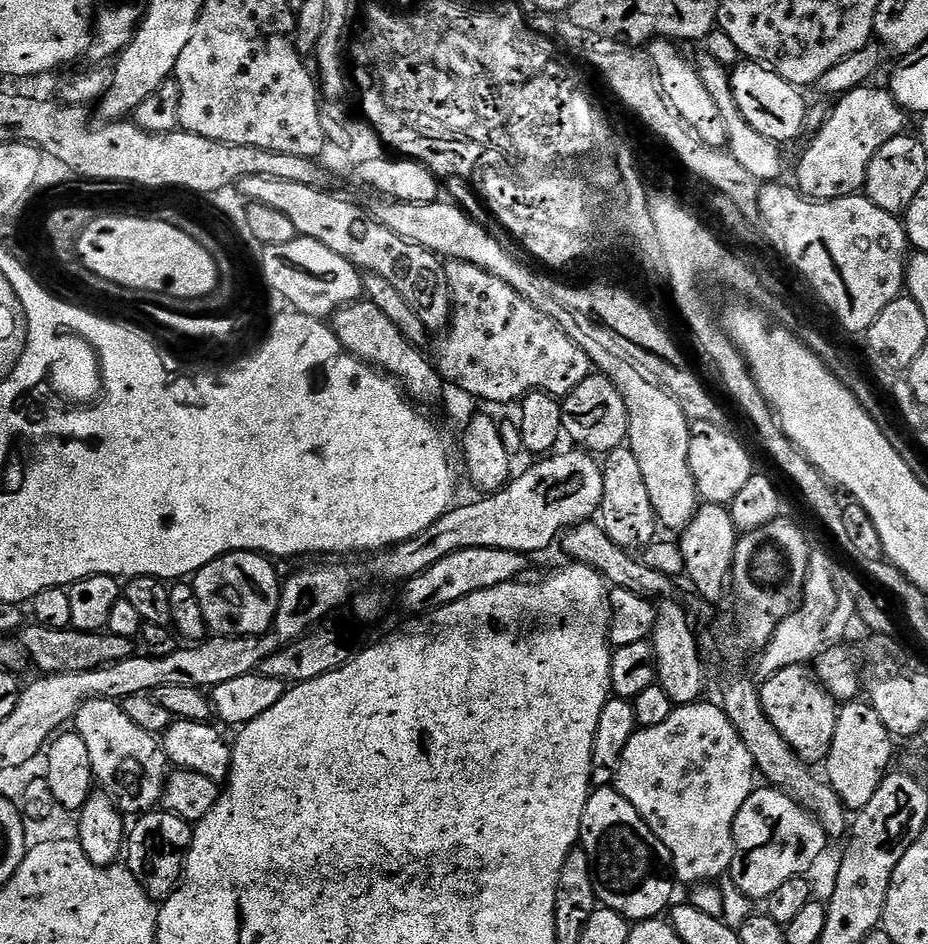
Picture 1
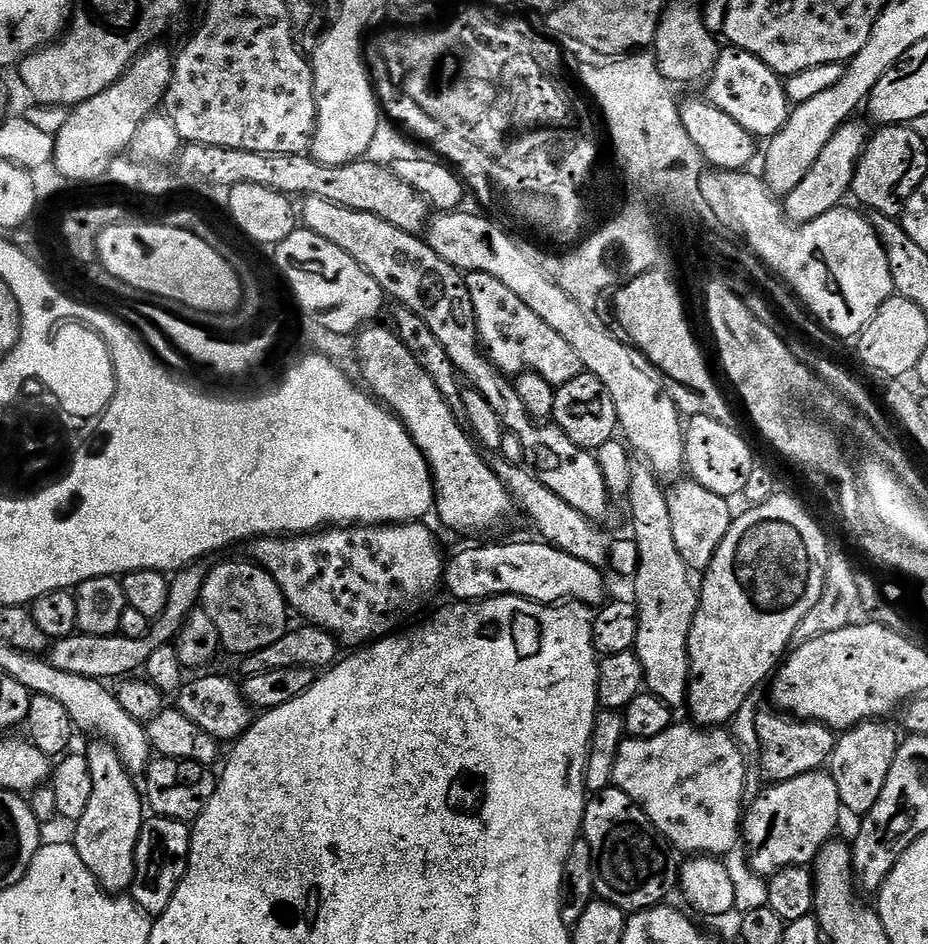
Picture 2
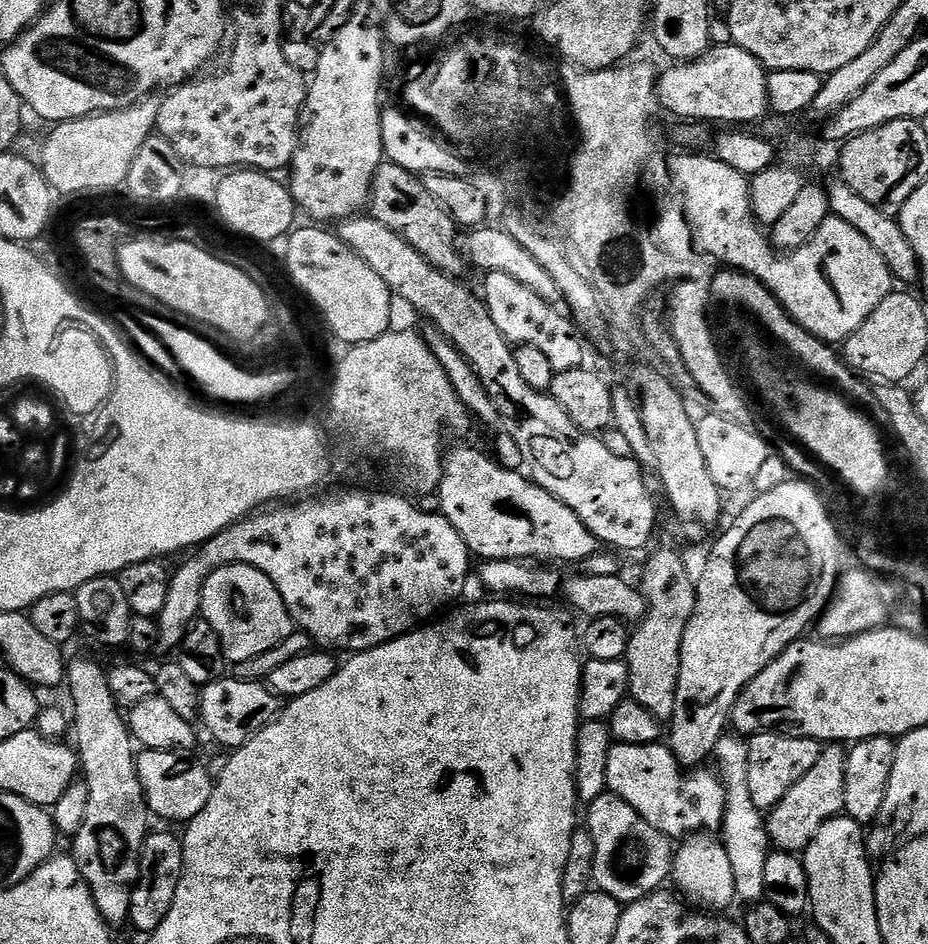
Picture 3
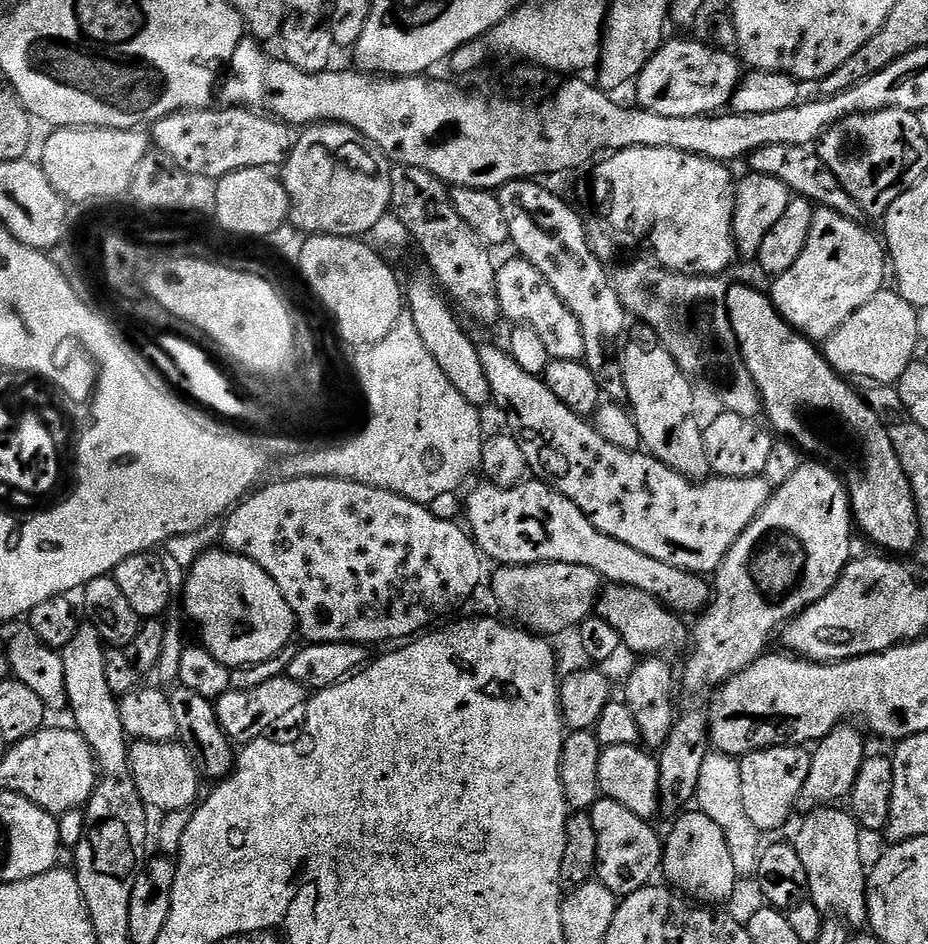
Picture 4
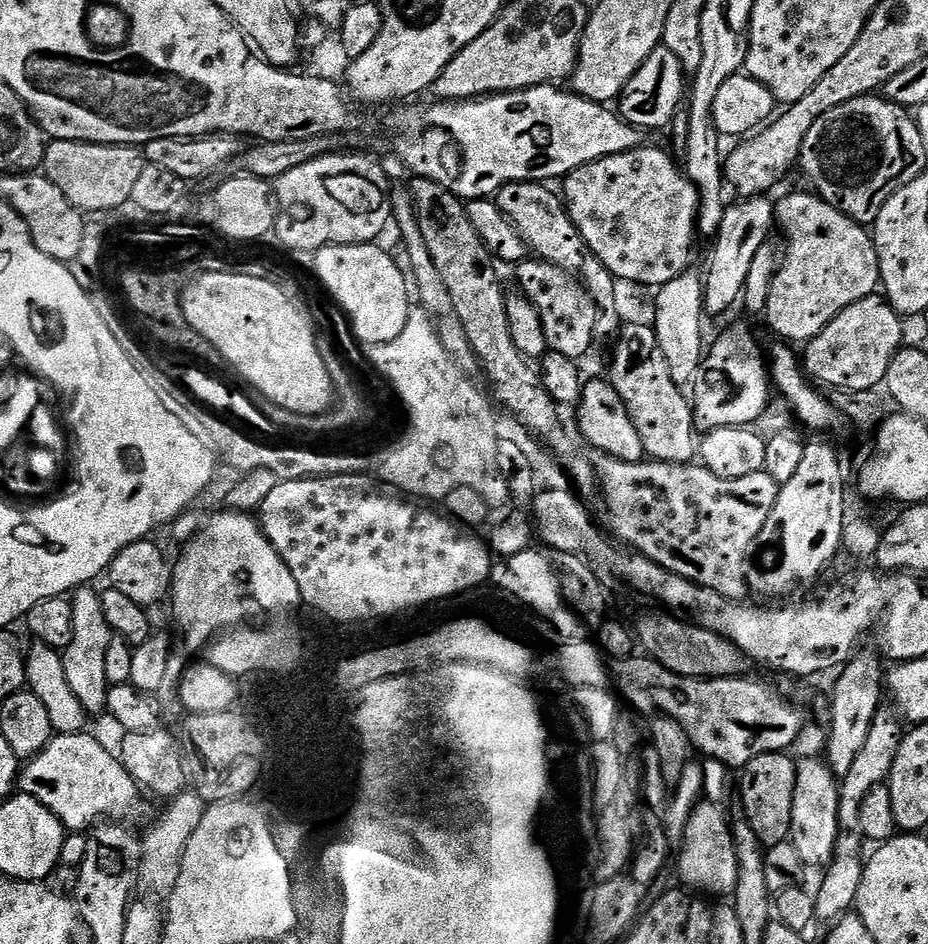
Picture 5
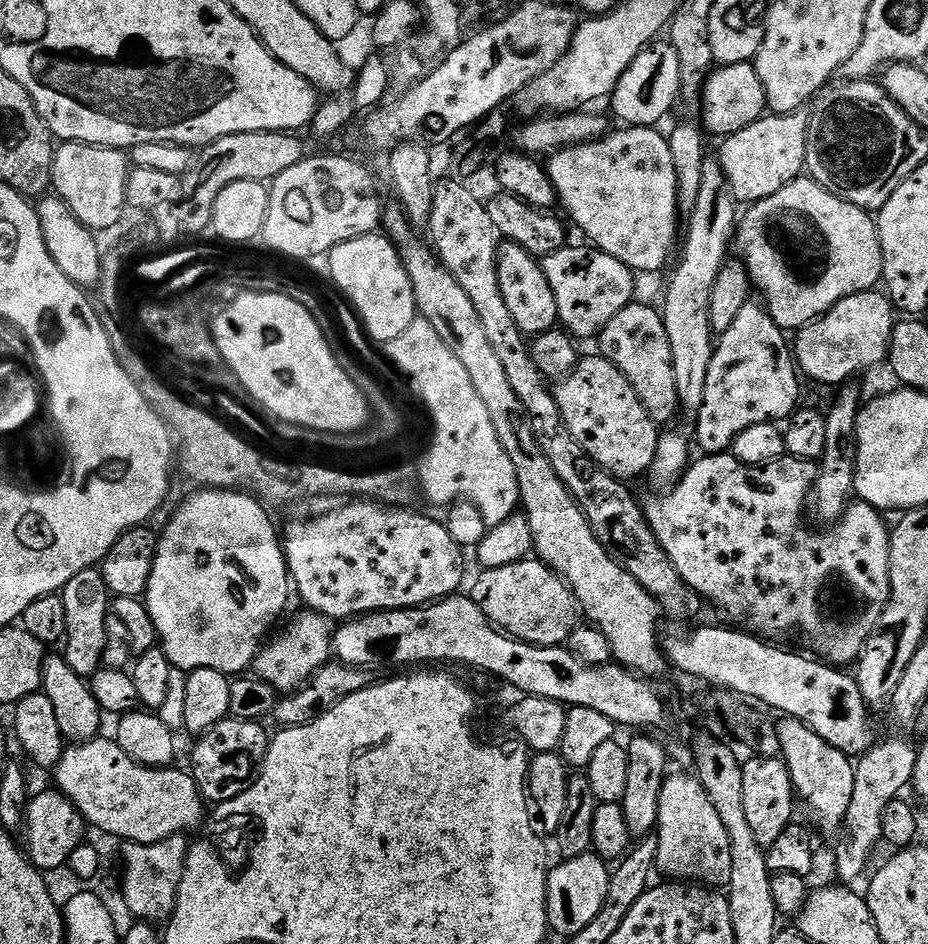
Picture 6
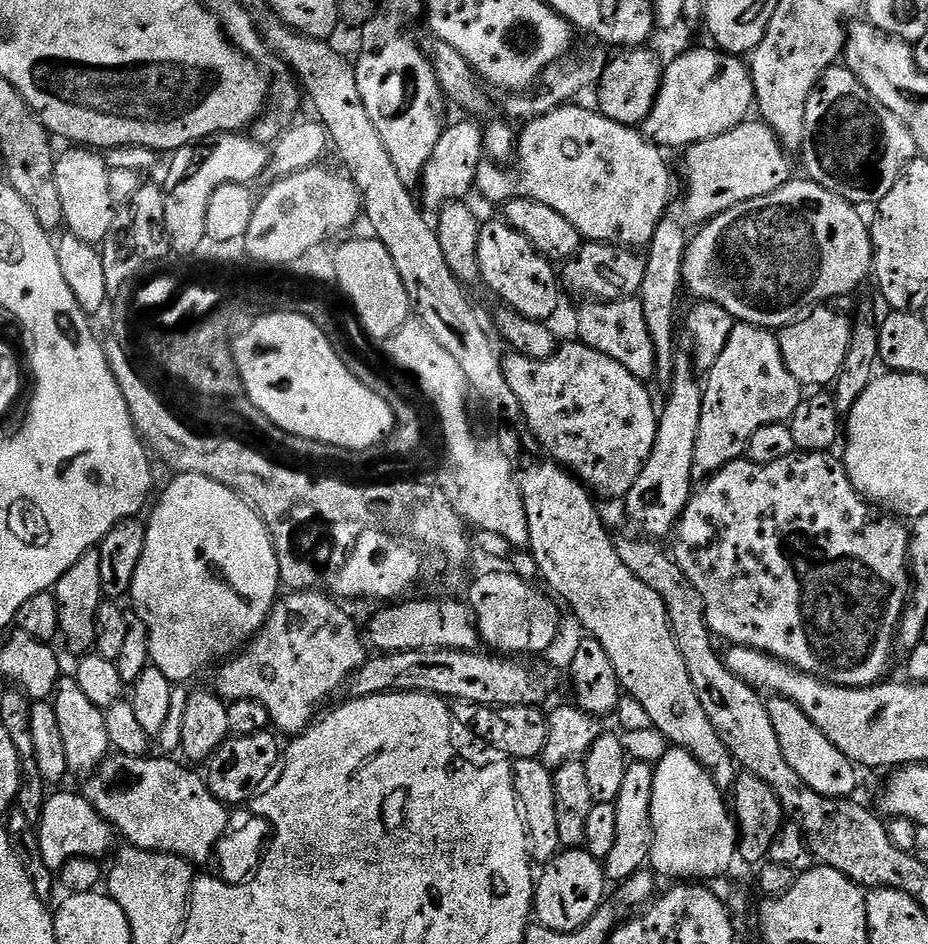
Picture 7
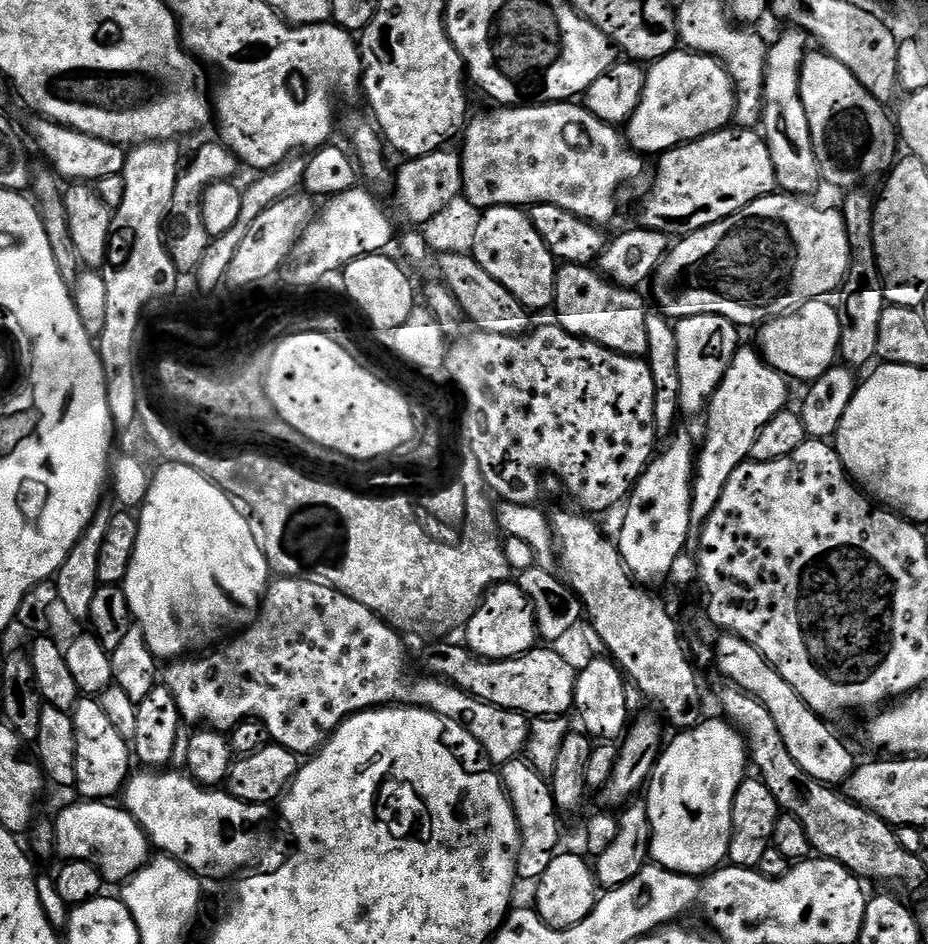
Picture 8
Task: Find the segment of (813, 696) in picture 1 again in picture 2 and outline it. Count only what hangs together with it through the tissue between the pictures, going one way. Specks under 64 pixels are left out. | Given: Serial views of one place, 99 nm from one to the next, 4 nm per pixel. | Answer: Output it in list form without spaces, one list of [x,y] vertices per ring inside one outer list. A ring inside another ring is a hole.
[[[760,710],[757,714],[757,734],[760,743],[758,763],[769,781],[798,778],[807,772],[823,769],[831,761],[832,751],[838,739],[833,729],[813,720],[797,720],[772,712]]]

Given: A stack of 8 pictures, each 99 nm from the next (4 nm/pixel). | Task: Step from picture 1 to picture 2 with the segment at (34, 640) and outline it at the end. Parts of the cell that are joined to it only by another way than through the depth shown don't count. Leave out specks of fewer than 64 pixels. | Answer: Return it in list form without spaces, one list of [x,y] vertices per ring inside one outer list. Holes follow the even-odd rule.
[[[203,563],[189,564],[188,567],[180,569],[171,577],[171,587],[168,589],[168,601],[166,610],[151,621],[148,635],[135,640],[122,635],[114,636],[91,636],[80,632],[74,636],[67,636],[61,640],[51,641],[46,652],[46,659],[52,664],[54,670],[62,670],[62,674],[78,674],[82,678],[109,682],[108,680],[119,681],[121,678],[128,678],[131,672],[140,672],[144,663],[158,650],[158,646],[170,644],[175,641],[176,635],[182,630],[186,618],[201,603],[204,591],[204,579],[208,577],[209,569],[203,568]]]

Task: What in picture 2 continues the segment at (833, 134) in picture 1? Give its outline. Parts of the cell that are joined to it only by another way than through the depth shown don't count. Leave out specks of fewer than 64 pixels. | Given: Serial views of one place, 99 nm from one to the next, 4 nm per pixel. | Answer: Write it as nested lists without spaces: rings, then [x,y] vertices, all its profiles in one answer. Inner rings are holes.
[[[856,118],[849,120],[832,135],[830,142],[822,146],[822,152],[818,154],[814,166],[810,166],[806,178],[802,178],[802,182],[798,182],[798,186],[794,186],[794,190],[790,190],[790,194],[783,197],[784,215],[792,223],[814,222],[814,218],[822,218],[822,214],[826,214],[831,208],[839,208],[845,203],[844,195],[849,195],[856,164],[870,139],[867,126],[858,121]]]

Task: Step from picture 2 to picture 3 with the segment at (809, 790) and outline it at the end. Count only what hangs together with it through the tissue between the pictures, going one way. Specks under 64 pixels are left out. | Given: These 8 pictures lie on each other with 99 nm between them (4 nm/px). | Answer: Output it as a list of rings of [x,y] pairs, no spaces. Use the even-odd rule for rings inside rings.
[[[825,747],[813,768],[801,780],[794,782],[794,786],[790,786],[790,794],[786,794],[786,798],[767,813],[768,837],[779,851],[803,853],[824,823],[844,812],[847,757],[843,747]]]

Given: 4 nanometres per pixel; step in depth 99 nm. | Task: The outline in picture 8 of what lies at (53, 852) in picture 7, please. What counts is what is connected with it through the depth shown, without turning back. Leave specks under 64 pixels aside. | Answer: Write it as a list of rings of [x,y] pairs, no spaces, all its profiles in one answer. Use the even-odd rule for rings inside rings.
[[[84,800],[64,808],[55,817],[56,851],[65,861],[90,863],[109,885],[123,885],[150,859],[148,835],[123,806],[102,800]]]

